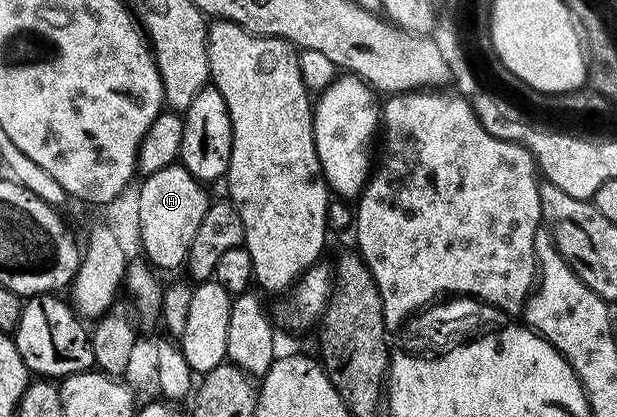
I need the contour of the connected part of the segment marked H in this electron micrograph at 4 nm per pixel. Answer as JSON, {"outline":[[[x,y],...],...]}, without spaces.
{"outline":[[[175,162],[162,170],[147,175],[139,187],[140,194],[140,238],[145,259],[155,269],[178,268],[187,263],[192,238],[204,222],[204,214],[212,202],[205,192],[203,181]]]}

